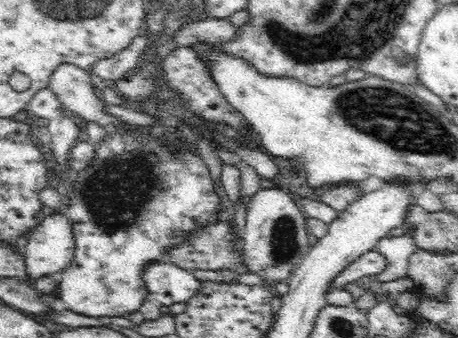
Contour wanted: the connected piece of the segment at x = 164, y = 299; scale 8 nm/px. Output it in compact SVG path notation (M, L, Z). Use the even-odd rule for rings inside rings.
M169 261L147 265L142 279L149 298L154 303L167 307L189 302L201 290L202 282L191 271L183 270Z

